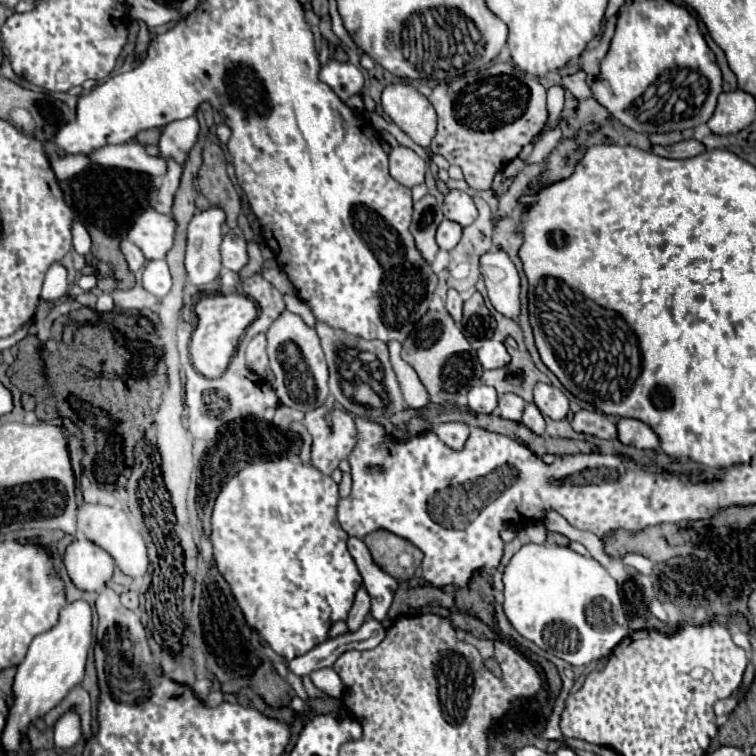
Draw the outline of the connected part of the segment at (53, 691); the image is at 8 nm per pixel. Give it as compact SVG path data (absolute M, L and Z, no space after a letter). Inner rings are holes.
M80 599L80 601L74 601L74 603L70 603L70 605L66 605L66 607L62 609L60 621L58 621L56 627L52 627L52 629L46 631L46 633L40 633L40 635L32 641L32 645L30 645L30 649L28 649L28 655L26 655L26 659L20 663L18 673L16 673L16 677L14 677L14 687L12 687L12 689L14 689L14 705L10 707L8 725L6 725L4 733L2 733L2 747L4 747L4 751L16 751L16 749L20 747L20 737L26 733L28 725L30 725L36 717L42 717L46 711L50 711L52 707L56 707L56 705L66 697L66 693L68 693L74 685L82 683L84 671L86 671L88 653L90 653L92 639L94 639L92 615L94 615L94 613L92 613L90 603L86 603L86 601L82 601L82 599Z

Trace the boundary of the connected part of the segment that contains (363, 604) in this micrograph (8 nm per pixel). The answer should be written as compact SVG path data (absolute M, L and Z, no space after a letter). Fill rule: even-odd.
M360 587L358 593L356 593L356 599L354 599L354 605L350 609L350 615L348 615L350 631L356 631L364 623L368 611L370 611L370 595L364 587Z

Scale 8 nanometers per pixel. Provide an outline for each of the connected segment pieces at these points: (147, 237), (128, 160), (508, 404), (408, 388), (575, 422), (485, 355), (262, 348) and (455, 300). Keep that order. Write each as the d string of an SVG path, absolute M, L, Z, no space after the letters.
M148 208L140 217L136 217L132 229L128 231L128 239L136 243L148 261L166 261L166 253L174 245L176 219L172 215L158 213Z
M136 141L124 145L106 145L104 149L96 149L96 153L90 153L88 157L92 163L102 167L148 173L150 177L160 177L166 173L166 161L158 157L148 157L144 147Z
M506 393L506 395L500 397L498 407L500 407L500 415L504 419L520 421L520 417L524 413L524 407L526 407L526 401L520 395L516 395L516 393Z
M392 341L392 343L388 343L388 349L390 349L392 367L394 367L396 375L398 375L398 381L402 385L402 393L404 393L404 399L406 399L408 407L414 409L414 411L420 411L420 409L428 407L430 405L430 395L426 393L422 381L418 379L416 371L400 359L402 345L398 341Z
M588 409L578 411L572 419L572 427L580 433L594 435L598 439L616 439L618 437L616 423L612 423L604 413L598 413L598 411L588 411Z
M486 339L482 343L482 349L478 349L478 361L484 369L500 369L510 363L510 355L502 341Z
M264 333L256 335L256 337L248 343L248 347L246 347L246 365L248 365L254 373L258 373L258 375L262 375L262 373L268 369L266 335L264 335Z
M450 289L450 291L448 291L446 309L448 309L448 313L452 315L452 319L454 319L456 323L462 319L462 299L460 299L458 291L454 291L454 289Z

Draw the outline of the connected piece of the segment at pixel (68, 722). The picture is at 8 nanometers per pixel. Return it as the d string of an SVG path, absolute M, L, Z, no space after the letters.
M76 709L66 711L54 725L54 745L60 749L70 749L82 741L82 725Z

